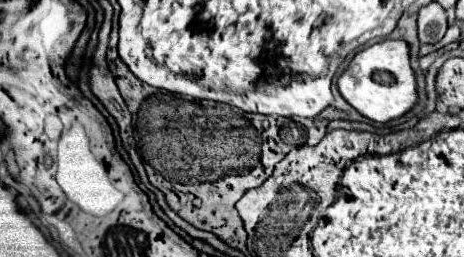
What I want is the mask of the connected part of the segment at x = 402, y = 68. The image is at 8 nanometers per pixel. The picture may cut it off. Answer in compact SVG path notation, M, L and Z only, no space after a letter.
M379 41L351 59L347 69L337 81L341 97L365 119L375 123L387 123L405 115L417 103L415 75L409 65L409 45L405 41Z

